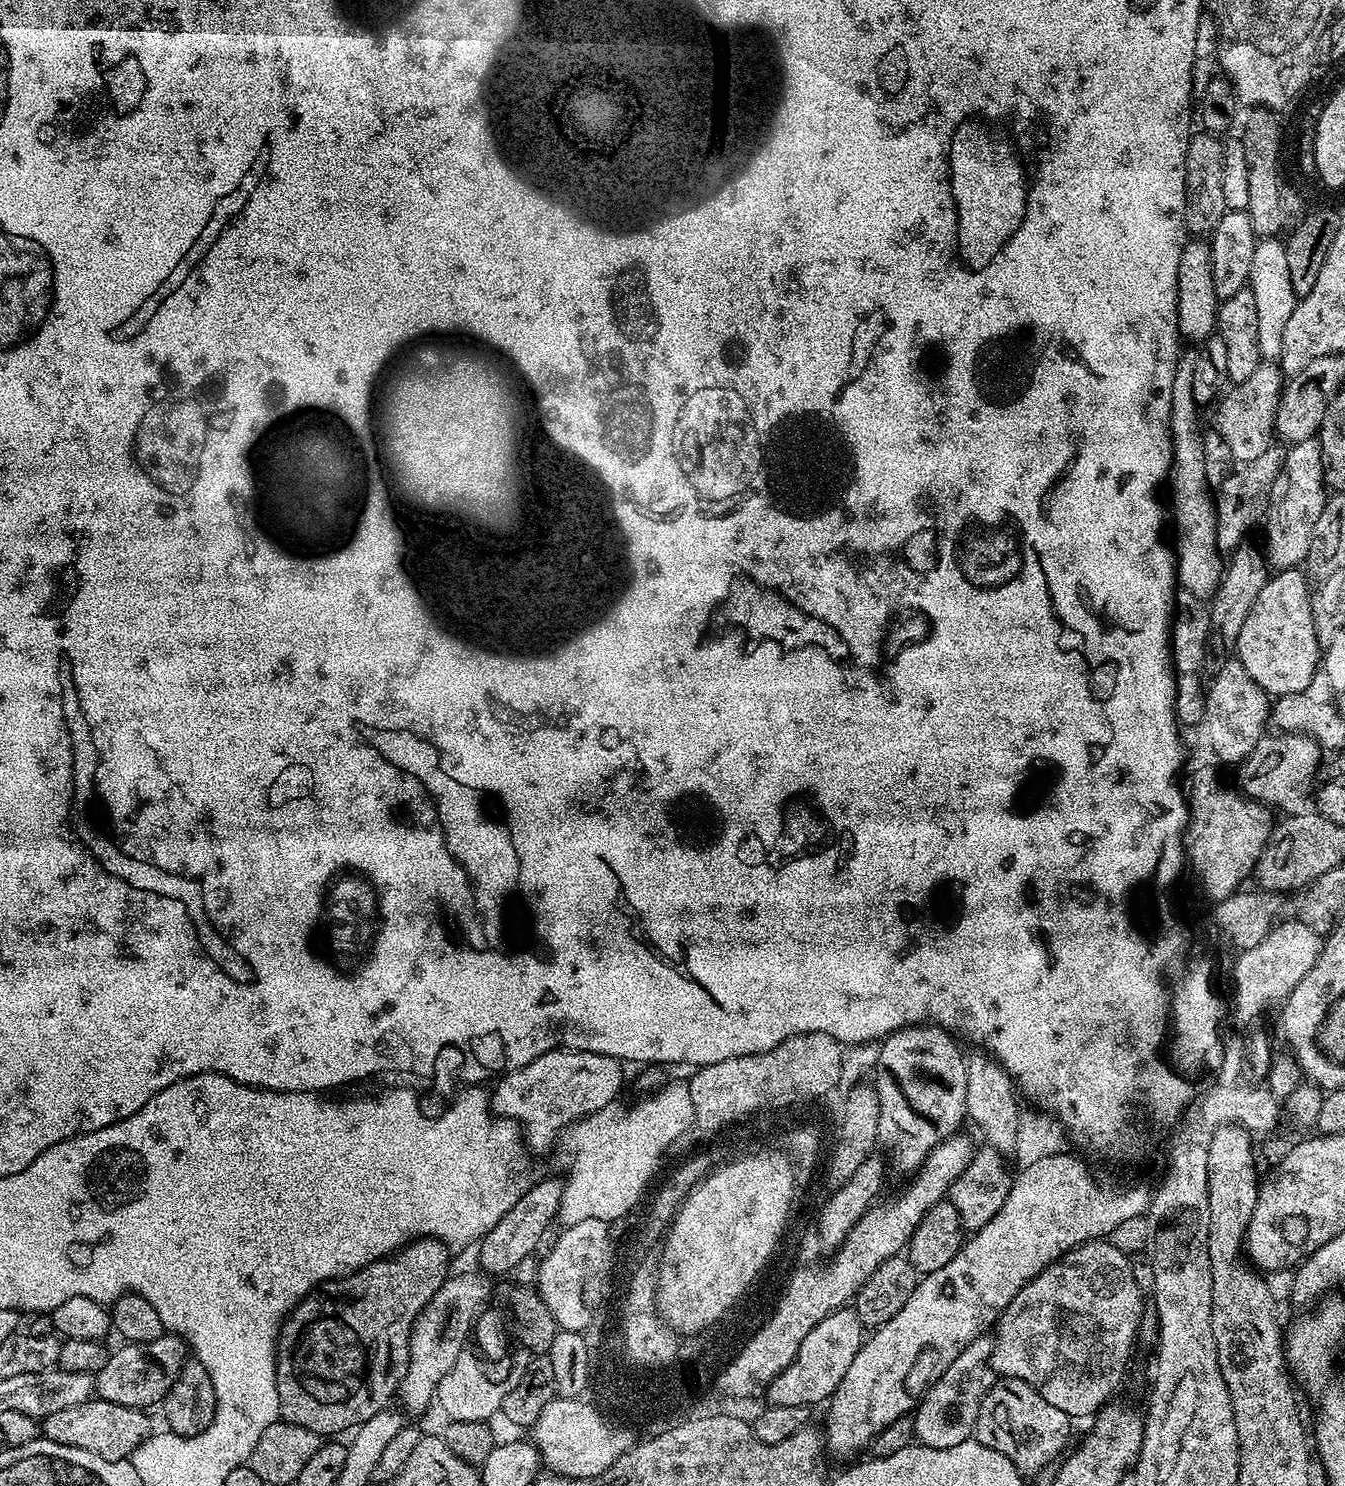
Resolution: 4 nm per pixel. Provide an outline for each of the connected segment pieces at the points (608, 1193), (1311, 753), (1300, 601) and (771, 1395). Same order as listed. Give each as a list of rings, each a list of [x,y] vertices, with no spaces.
[[[665,1083],[651,1094],[645,1095],[644,1100],[623,1108],[620,1102],[607,1104],[602,1110],[591,1112],[583,1120],[569,1124],[562,1136],[562,1145],[572,1155],[572,1169],[564,1180],[564,1193],[560,1203],[559,1219],[565,1225],[577,1224],[586,1218],[598,1218],[615,1222],[619,1216],[624,1216],[640,1200],[648,1179],[656,1172],[660,1156],[687,1128],[693,1127],[692,1103],[687,1083]]]
[[[1281,731],[1274,735],[1261,737],[1253,752],[1239,765],[1239,791],[1284,816],[1313,811],[1316,767],[1320,764],[1321,747],[1312,737],[1300,732]]]
[[[1299,567],[1286,568],[1269,575],[1262,592],[1254,601],[1254,606],[1250,608],[1246,622],[1242,625],[1234,656],[1246,668],[1249,678],[1253,679],[1269,697],[1307,693],[1312,688],[1312,679],[1318,676],[1318,669],[1322,664],[1322,645],[1314,630],[1308,577]]]
[[[852,1306],[838,1308],[822,1318],[806,1338],[802,1338],[802,1346],[798,1346],[798,1354],[786,1370],[782,1370],[768,1383],[766,1389],[767,1403],[780,1406],[816,1406],[823,1405],[832,1399],[834,1390],[842,1378],[846,1378],[846,1370],[850,1370],[850,1362],[854,1362],[854,1354],[858,1354],[866,1328],[860,1324],[858,1314]]]

